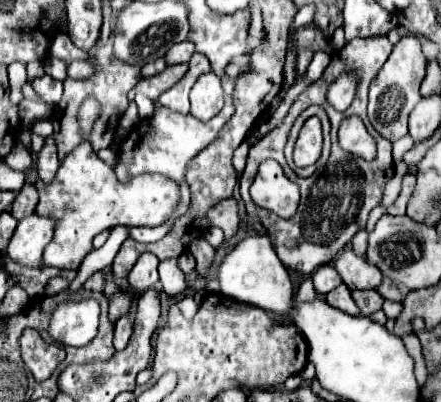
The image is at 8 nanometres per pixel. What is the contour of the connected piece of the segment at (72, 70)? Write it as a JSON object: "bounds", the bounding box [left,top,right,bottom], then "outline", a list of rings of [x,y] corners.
{"bounds":[67,61,89,79],"outline":[[[73,61],[67,65],[67,77],[81,79],[85,75],[89,75],[89,65],[85,65],[85,61]]]}

